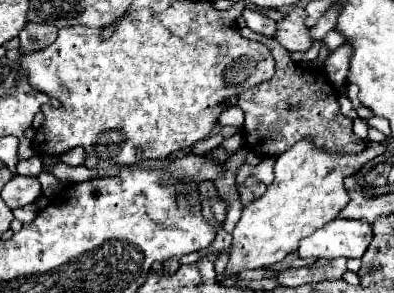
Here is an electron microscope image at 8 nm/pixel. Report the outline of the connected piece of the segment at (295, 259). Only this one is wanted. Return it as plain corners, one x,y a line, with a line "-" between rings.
295,252
293,254
289,254
285,260
281,260
279,264
275,264
275,266
271,266
273,270
287,270
287,268
301,268
301,266
309,266
311,264
311,260
301,260

